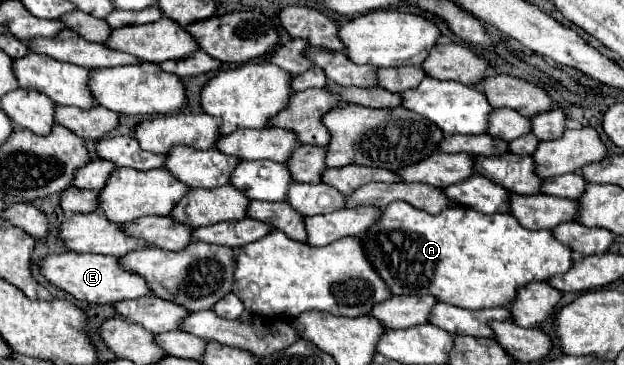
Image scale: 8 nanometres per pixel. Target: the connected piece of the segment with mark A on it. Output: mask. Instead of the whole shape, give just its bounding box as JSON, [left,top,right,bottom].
[360,201,572,309]

